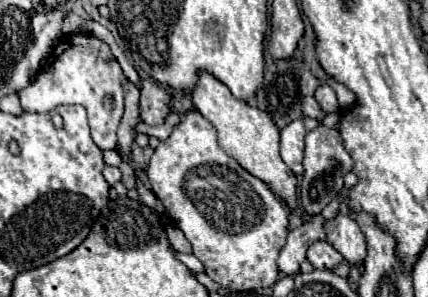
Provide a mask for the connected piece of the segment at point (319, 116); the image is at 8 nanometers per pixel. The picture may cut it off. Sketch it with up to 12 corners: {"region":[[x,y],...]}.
{"region":[[312,96],[302,100],[304,116],[322,122],[326,112]]}

